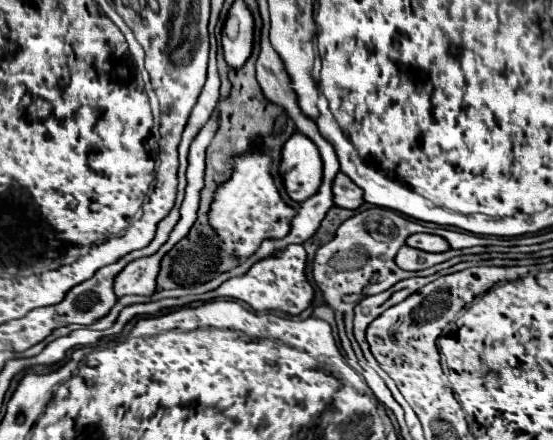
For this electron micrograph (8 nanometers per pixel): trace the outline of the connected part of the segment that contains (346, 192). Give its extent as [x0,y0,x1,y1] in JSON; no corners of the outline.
[333,172,363,210]

